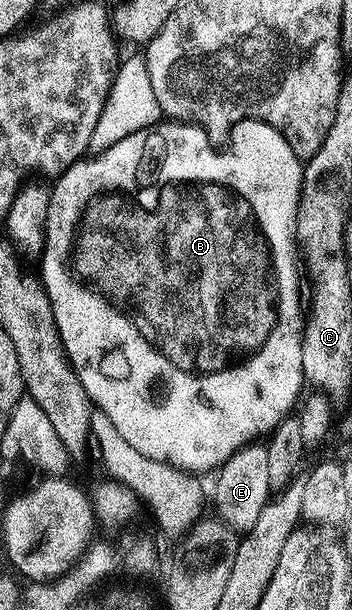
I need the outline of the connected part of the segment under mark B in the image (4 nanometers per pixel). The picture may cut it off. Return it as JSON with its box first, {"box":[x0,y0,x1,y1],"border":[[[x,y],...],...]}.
{"box":[38,120,306,473],"border":[[[257,120],[235,124],[223,150],[217,150],[198,126],[161,122],[145,133],[122,138],[122,142],[110,146],[110,150],[97,152],[91,158],[93,160],[77,160],[55,177],[53,184],[56,185],[51,185],[48,193],[50,210],[46,214],[44,254],[38,260],[38,276],[50,298],[60,345],[64,347],[64,355],[76,371],[88,399],[99,412],[110,418],[115,429],[126,438],[127,445],[134,446],[139,454],[154,462],[168,464],[181,473],[211,473],[239,448],[257,438],[267,437],[293,411],[305,391],[303,388],[306,388],[302,370],[305,318],[302,311],[302,268],[298,263],[296,243],[302,161],[274,126]]]}

